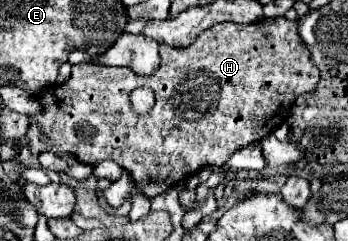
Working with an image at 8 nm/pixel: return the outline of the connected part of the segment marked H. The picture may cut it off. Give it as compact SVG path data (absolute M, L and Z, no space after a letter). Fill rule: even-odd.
M285 16L281 18L263 18L259 22L253 22L253 24L235 24L235 22L221 22L221 24L215 24L211 28L207 28L205 32L201 32L201 36L197 36L197 40L185 48L171 48L169 44L163 44L159 48L159 54L161 54L161 64L157 68L157 72L153 72L153 76L137 76L133 74L129 68L111 68L111 66L101 66L101 64L75 64L73 66L73 72L71 72L71 78L63 84L53 84L49 88L43 88L35 98L37 102L41 102L41 112L37 114L29 114L29 132L27 132L27 146L33 154L41 154L41 152L53 152L55 156L63 156L65 152L71 152L77 156L77 160L85 162L85 164L91 164L95 166L97 162L101 160L113 160L117 162L123 170L127 170L131 174L131 178L135 180L135 184L139 186L139 190L143 194L147 194L149 198L161 194L161 192L167 192L173 184L181 182L187 178L187 174L195 174L199 172L203 166L211 164L211 166L221 166L225 164L225 160L239 148L245 148L253 142L259 142L261 138L265 138L271 130L275 130L281 122L287 120L289 116L289 110L295 102L297 96L305 94L305 92L311 92L317 82L319 82L319 70L317 66L311 62L311 56L309 56L309 50L305 48L305 42L301 40L299 32L297 32L297 22L291 22L287 20ZM139 86L149 86L153 92L155 92L155 106L149 114L135 114L129 106L129 94L131 90L139 88ZM39 136L45 136L45 140L41 142Z

